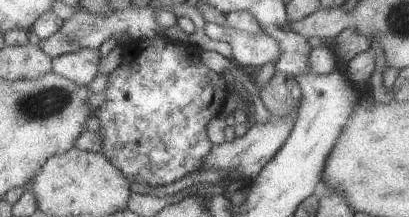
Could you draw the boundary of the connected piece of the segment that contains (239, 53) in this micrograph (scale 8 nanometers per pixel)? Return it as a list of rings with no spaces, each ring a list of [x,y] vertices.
[[[206,23],[206,34],[212,40],[231,44],[235,60],[242,66],[262,67],[266,63],[278,63],[283,57],[281,44],[267,32],[252,34],[235,29],[232,25]]]

